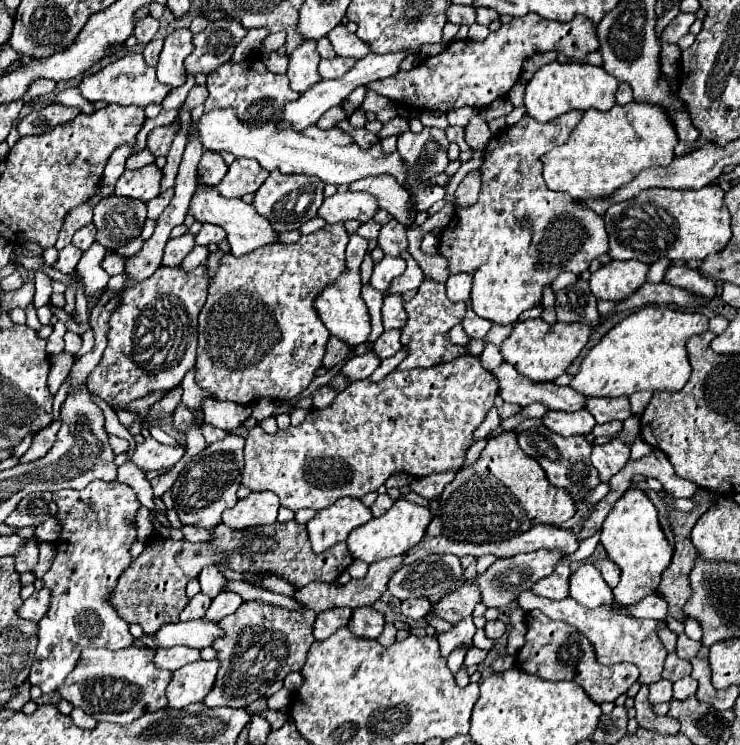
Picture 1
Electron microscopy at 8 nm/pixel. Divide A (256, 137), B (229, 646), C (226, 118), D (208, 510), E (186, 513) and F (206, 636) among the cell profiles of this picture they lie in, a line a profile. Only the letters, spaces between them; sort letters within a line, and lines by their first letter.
A C
B
D E
F

